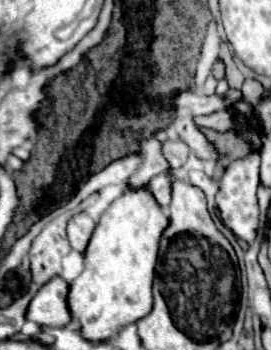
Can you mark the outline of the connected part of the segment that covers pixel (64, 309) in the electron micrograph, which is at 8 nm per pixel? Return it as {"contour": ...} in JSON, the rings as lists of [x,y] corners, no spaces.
{"contour":[[[59,276],[51,278],[31,300],[27,310],[27,320],[37,322],[39,326],[61,328],[71,322],[71,312],[67,306],[69,284]]]}

